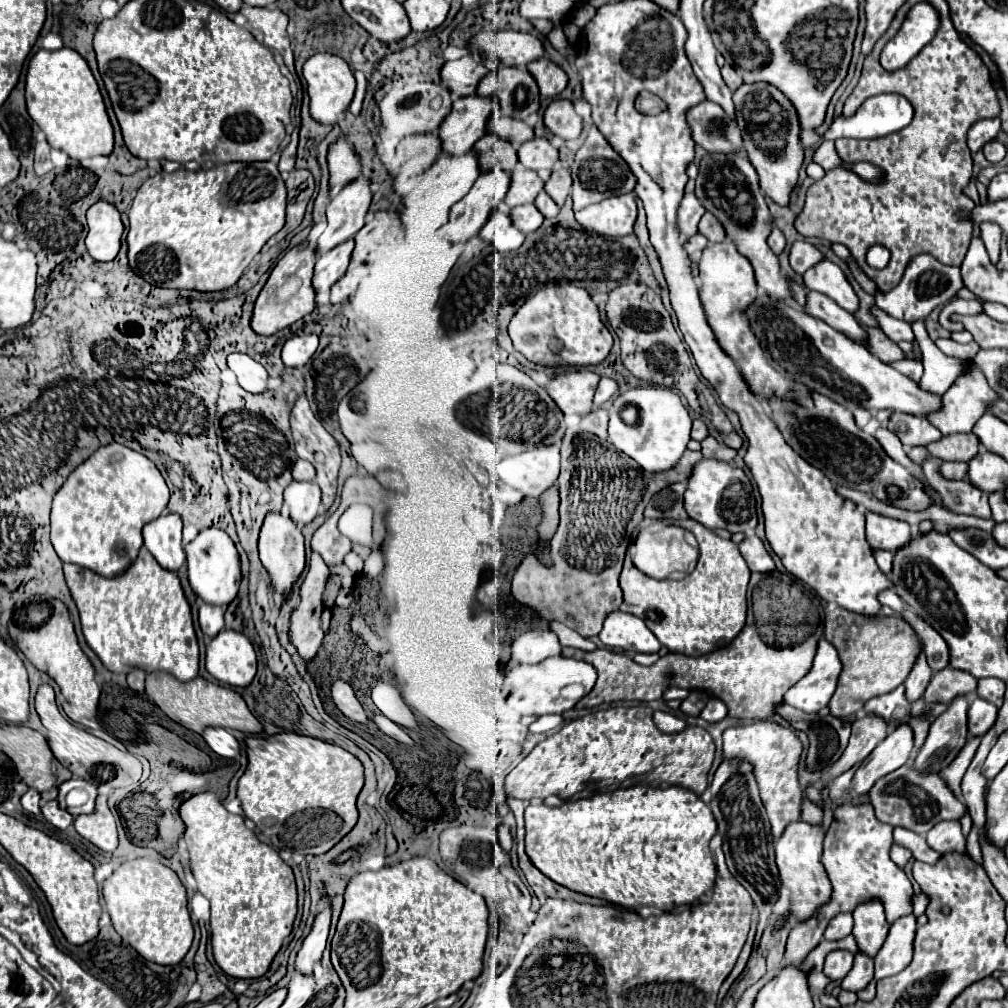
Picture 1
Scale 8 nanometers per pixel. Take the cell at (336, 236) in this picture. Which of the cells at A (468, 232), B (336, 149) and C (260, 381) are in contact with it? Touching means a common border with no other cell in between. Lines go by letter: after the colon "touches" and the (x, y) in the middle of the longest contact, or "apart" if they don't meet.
A: apart
B: touches (347, 184)
C: apart

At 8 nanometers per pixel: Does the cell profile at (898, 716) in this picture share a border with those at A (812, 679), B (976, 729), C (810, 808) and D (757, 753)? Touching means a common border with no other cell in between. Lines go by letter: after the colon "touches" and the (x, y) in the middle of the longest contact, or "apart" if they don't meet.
A: apart
B: apart
C: apart
D: apart

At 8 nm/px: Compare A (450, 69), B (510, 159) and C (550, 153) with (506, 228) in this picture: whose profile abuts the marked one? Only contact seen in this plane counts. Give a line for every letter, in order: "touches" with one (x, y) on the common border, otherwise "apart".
A: apart
B: apart
C: apart

